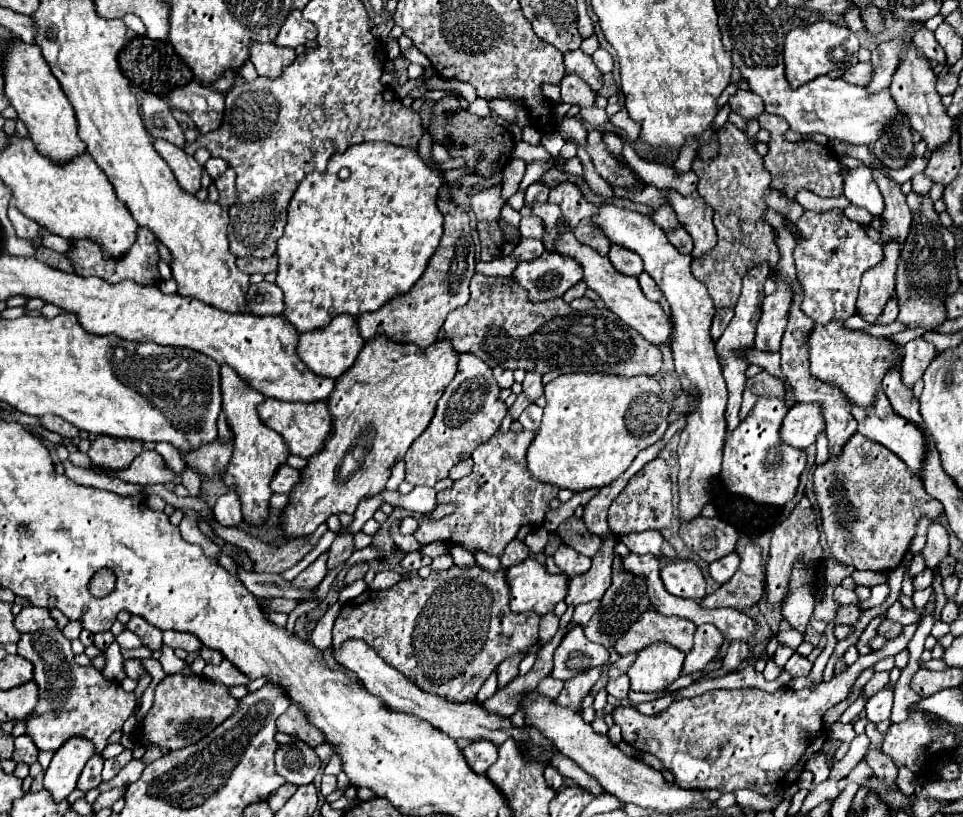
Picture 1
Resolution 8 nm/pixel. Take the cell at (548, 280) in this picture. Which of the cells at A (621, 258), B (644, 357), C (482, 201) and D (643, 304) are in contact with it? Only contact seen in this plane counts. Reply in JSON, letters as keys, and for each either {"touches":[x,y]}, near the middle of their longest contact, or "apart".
{"A":"apart","B":{"touches":[527,294]},"C":"apart","D":{"touches":[569,257]}}

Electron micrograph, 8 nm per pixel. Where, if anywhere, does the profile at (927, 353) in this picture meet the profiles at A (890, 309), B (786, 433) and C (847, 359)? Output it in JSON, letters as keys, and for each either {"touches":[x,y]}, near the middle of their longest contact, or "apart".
{"A":"apart","B":"apart","C":{"touches":[902,357]}}

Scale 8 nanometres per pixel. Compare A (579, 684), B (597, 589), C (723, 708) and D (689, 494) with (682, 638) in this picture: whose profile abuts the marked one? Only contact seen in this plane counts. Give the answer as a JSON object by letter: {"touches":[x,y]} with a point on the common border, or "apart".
{"A":"apart","B":"apart","C":"apart","D":"apart"}

